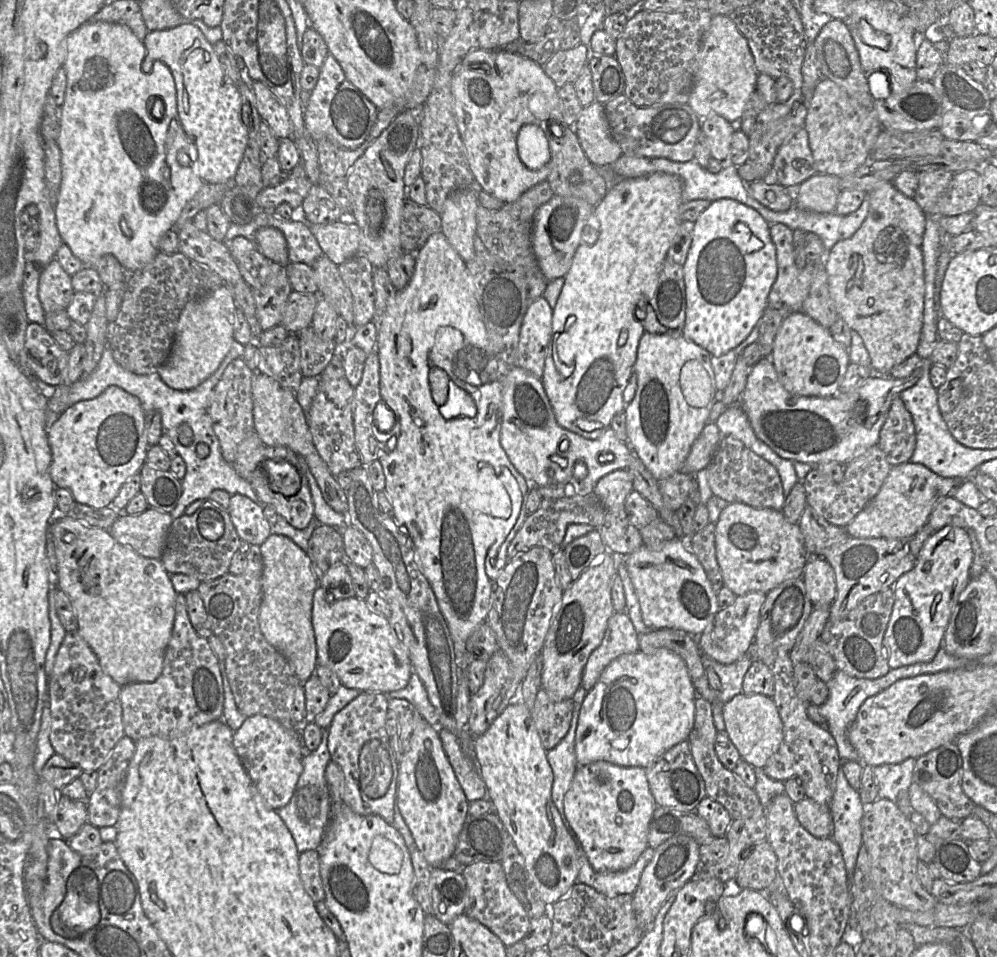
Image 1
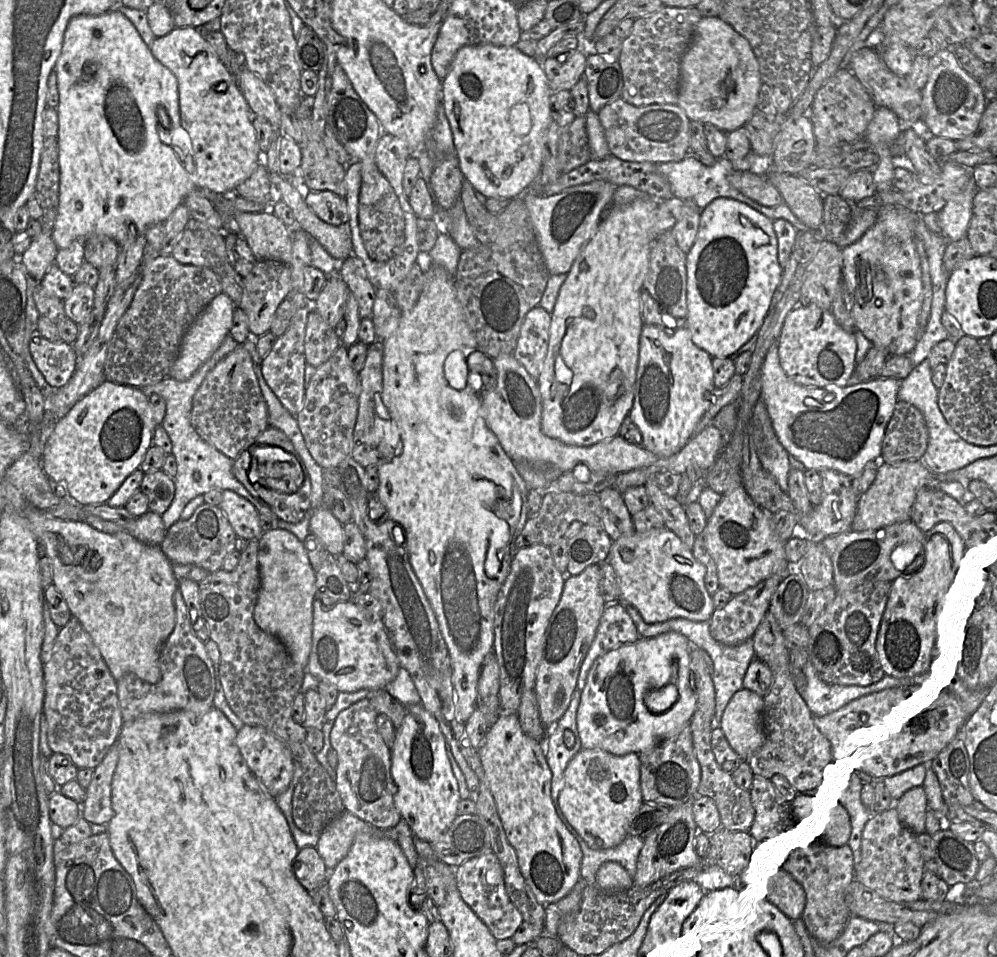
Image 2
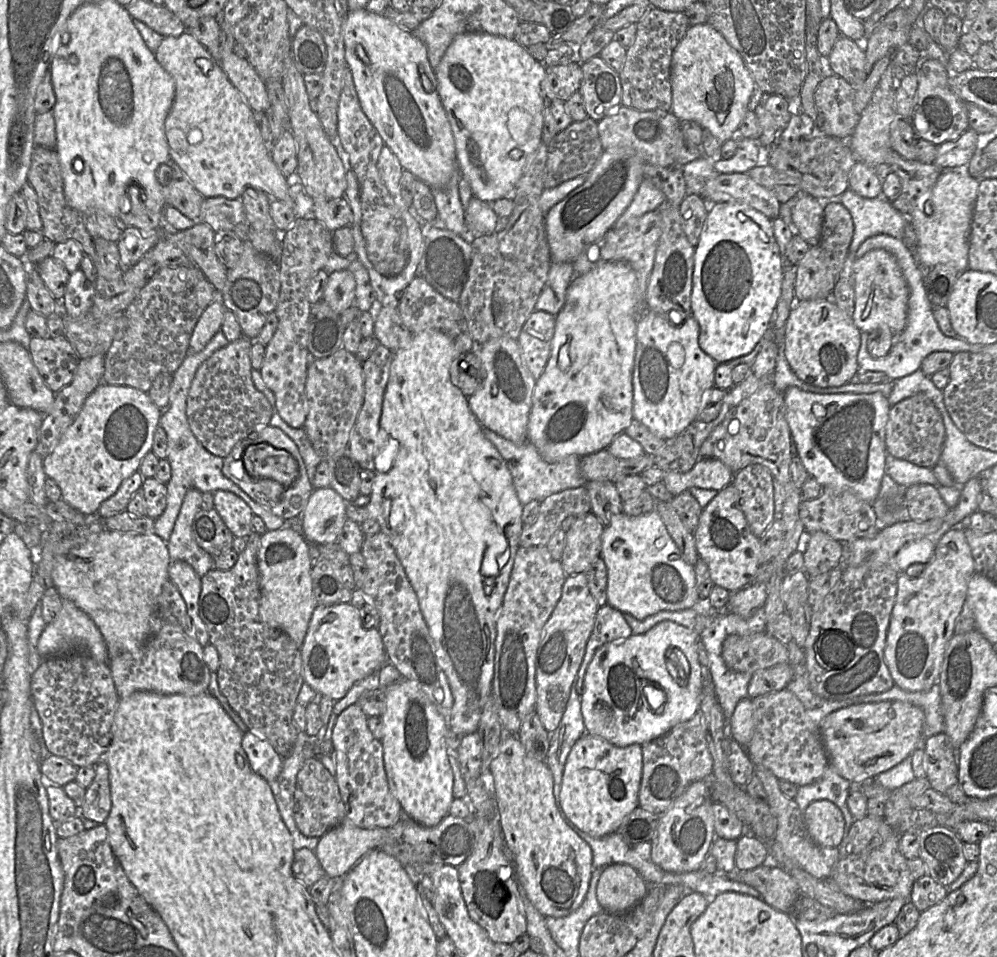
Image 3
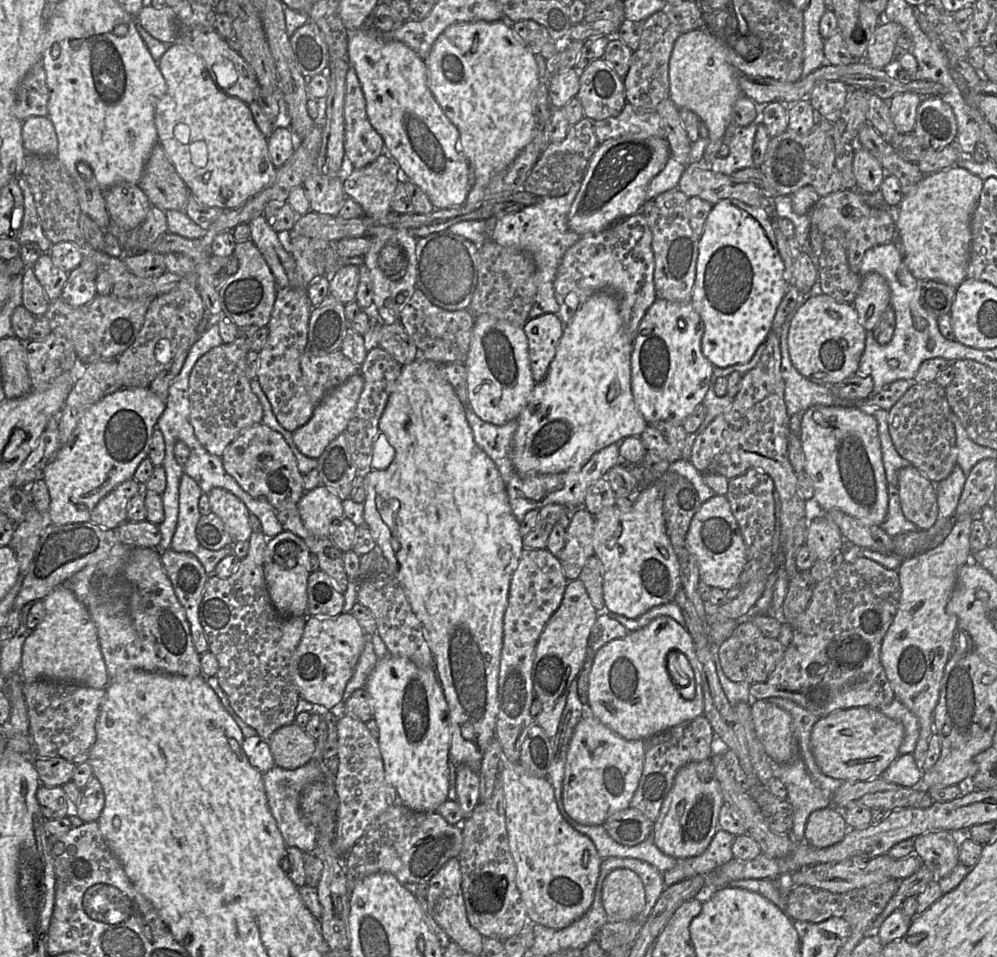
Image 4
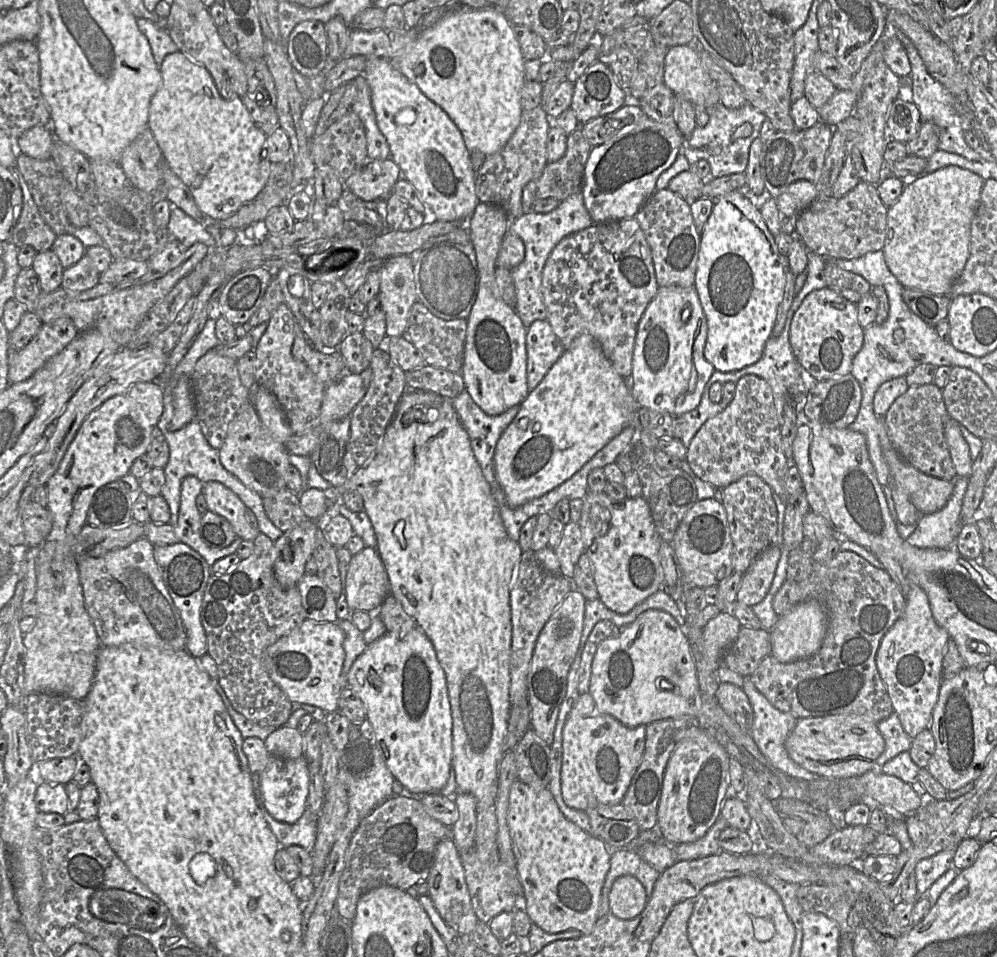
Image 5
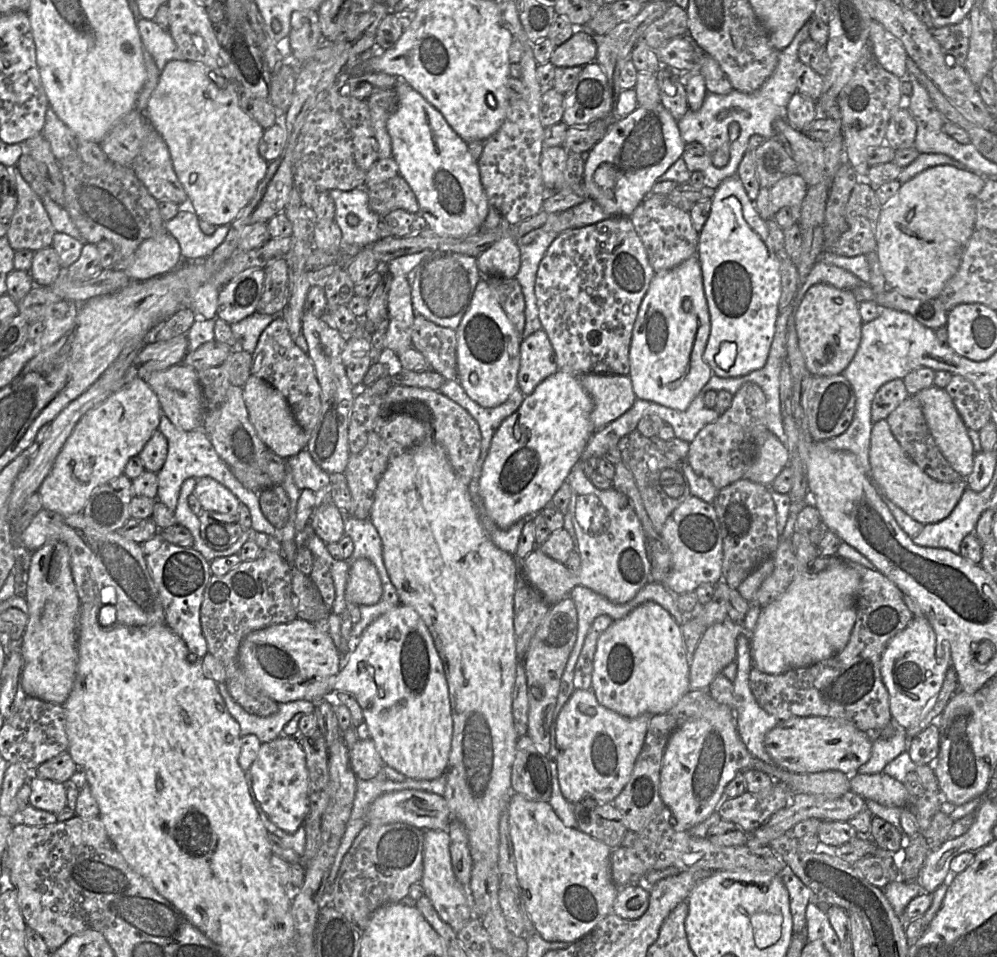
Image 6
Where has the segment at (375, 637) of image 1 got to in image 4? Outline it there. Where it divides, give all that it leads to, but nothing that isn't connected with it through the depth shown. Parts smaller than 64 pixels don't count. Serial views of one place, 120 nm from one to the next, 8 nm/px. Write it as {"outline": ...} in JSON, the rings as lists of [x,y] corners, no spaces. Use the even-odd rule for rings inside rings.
{"outline":[[[350,612],[334,616],[308,616],[302,638],[291,658],[291,674],[303,698],[328,710],[343,703],[346,684],[354,674],[367,635]]]}

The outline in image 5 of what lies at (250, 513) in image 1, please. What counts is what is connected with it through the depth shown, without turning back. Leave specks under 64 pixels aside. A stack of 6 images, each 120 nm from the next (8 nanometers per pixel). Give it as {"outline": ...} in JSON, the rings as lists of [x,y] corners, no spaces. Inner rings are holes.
{"outline":[[[217,481],[204,483],[202,493],[206,499],[208,510],[227,519],[238,537],[245,541],[255,540],[260,529],[254,529],[247,521],[246,505],[236,493]]]}

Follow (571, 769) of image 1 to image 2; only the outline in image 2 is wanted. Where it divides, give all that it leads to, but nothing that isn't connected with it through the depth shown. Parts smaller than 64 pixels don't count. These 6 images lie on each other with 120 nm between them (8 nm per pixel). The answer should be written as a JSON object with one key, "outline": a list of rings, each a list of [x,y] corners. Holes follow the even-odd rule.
{"outline":[[[576,689],[567,710],[553,728],[545,729],[542,740],[546,761],[552,772],[551,798],[564,826],[569,823],[560,809],[558,797],[564,787],[564,771],[569,761],[582,748],[576,722],[580,697],[581,691]]]}

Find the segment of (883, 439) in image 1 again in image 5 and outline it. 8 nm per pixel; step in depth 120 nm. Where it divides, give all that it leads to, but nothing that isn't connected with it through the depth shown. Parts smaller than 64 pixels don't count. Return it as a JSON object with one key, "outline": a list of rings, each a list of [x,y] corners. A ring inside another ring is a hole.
{"outline":[[[931,383],[908,387],[887,410],[884,422],[893,446],[904,461],[924,474],[954,481],[957,474],[944,435],[948,418],[942,389]]]}

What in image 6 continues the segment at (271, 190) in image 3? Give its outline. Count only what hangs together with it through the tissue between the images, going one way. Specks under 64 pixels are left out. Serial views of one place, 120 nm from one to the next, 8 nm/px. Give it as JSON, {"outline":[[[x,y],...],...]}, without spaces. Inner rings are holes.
{"outline":[[[171,60],[160,72],[144,115],[165,141],[174,172],[187,195],[187,206],[197,217],[215,227],[229,226],[251,201],[267,174],[269,163],[260,154],[264,130],[240,106],[240,87],[227,82],[200,62]]]}

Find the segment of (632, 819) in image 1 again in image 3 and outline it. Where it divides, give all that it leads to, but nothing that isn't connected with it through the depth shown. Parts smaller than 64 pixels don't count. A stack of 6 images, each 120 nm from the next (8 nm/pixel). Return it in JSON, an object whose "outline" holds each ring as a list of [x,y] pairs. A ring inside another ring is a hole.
{"outline":[[[585,733],[572,747],[562,777],[560,805],[567,818],[594,837],[617,832],[623,819],[638,805],[642,778],[642,745],[618,747]]]}

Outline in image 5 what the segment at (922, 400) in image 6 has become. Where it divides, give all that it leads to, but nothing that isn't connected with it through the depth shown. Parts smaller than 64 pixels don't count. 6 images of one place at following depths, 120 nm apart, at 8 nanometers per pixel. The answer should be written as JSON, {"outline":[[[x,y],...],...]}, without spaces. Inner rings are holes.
{"outline":[[[951,417],[945,423],[944,435],[957,476],[969,477],[973,462],[969,446],[961,434],[959,423]]]}

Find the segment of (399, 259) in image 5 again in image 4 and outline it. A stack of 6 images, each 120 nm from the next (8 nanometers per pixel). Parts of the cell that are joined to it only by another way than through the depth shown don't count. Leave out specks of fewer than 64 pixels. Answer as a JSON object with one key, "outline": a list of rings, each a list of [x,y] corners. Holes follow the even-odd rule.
{"outline":[[[374,224],[370,228],[369,237],[376,234],[380,235],[378,241],[371,243],[363,259],[372,279],[373,303],[379,312],[381,323],[393,324],[400,321],[401,311],[416,289],[418,239],[407,230],[386,227],[382,224]]]}

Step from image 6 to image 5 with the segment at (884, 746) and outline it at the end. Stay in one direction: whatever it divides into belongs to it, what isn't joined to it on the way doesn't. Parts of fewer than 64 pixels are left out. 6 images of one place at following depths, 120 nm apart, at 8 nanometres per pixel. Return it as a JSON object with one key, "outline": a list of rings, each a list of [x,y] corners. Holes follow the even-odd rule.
{"outline":[[[895,711],[888,718],[880,721],[878,728],[885,740],[885,749],[876,761],[877,768],[881,768],[898,754],[909,751],[913,739],[903,728]]]}

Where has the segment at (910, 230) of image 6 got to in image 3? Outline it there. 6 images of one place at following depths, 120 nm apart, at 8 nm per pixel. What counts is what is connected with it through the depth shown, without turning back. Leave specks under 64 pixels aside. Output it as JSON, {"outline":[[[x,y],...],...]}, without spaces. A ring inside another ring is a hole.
{"outline":[[[943,170],[931,191],[919,198],[908,218],[917,236],[916,259],[921,265],[932,268],[945,264],[958,273],[968,269],[969,237],[978,186],[979,180],[964,170]],[[927,200],[933,207],[929,215],[924,212]]]}

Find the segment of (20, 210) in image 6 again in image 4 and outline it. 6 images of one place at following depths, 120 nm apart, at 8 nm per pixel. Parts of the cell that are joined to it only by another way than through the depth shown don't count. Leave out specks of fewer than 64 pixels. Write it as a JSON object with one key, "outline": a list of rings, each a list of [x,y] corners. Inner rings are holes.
{"outline":[[[22,176],[17,178],[17,183],[23,194],[23,215],[16,240],[21,245],[29,242],[36,243],[41,252],[46,253],[49,251],[52,243],[45,236],[41,227],[29,185]]]}

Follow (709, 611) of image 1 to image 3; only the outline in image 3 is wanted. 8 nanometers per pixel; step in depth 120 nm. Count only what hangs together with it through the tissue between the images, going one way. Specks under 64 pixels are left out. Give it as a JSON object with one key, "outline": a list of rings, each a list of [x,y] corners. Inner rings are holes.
{"outline":[[[658,511],[640,516],[620,513],[604,527],[600,557],[607,567],[607,604],[638,620],[660,611],[693,608],[700,596],[695,568],[685,562]]]}

